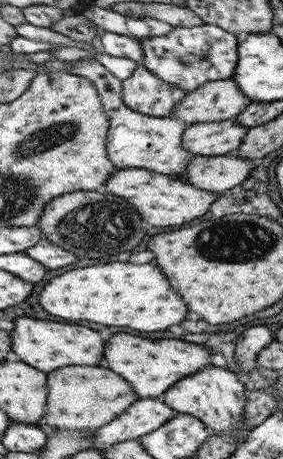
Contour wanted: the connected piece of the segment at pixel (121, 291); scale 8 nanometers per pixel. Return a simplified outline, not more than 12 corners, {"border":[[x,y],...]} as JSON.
{"border":[[151,264],[75,268],[39,304],[65,320],[167,330],[187,314]]}

